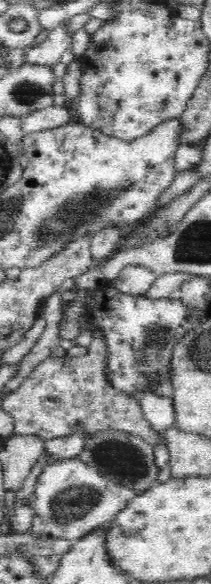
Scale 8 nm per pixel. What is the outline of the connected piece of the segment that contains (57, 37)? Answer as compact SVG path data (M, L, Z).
M66 21L49 30L48 37L44 41L27 51L27 63L53 69L54 65L60 63L62 53L72 50L72 34L66 26Z

